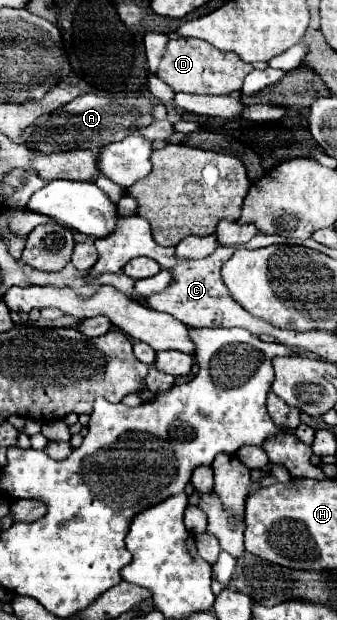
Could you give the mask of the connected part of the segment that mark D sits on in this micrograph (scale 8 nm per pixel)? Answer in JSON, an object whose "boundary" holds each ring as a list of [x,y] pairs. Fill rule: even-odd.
{"boundary":[[[179,37],[179,39],[171,39],[167,43],[157,75],[173,91],[199,93],[199,95],[229,95],[229,93],[241,89],[245,75],[251,71],[253,71],[253,65],[245,63],[237,53],[219,51],[201,39]]]}

